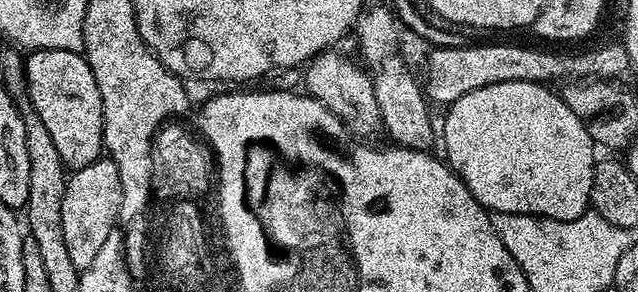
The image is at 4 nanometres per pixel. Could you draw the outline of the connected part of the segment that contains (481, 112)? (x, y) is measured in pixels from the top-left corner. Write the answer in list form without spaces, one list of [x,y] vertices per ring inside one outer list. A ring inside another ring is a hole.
[[[507,81],[475,89],[459,97],[445,115],[445,155],[467,189],[492,213],[542,215],[544,219],[571,221],[590,210],[595,144],[583,121],[567,109],[556,90],[540,83]]]

